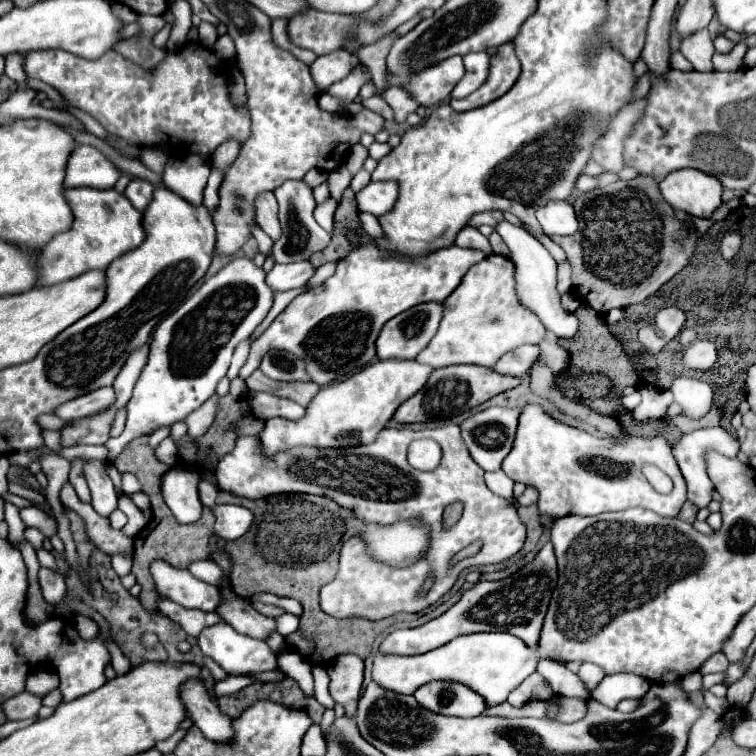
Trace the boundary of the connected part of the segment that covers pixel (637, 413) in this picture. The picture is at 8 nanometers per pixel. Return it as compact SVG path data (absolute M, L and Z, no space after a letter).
M648 385L642 387L640 393L642 393L640 405L630 411L632 417L634 417L634 421L638 421L638 423L646 423L646 421L664 417L666 407L674 401L670 391L660 391L656 387L648 387Z

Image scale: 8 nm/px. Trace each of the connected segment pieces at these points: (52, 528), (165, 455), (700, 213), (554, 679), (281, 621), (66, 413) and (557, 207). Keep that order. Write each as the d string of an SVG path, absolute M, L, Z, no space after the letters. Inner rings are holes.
M26 507L26 509L20 511L20 517L26 523L26 527L36 527L46 537L56 535L56 521L48 513L44 513L42 509L38 509L38 507Z
M167 437L159 444L155 449L155 457L169 466L177 463L177 448L171 437Z
M696 169L670 173L660 183L660 193L674 211L684 211L692 217L708 217L722 205L720 181Z
M540 659L538 661L538 673L550 683L554 695L580 697L580 699L590 697L584 681L576 673L566 669L562 663L556 663L550 659Z
M282 613L282 615L274 617L274 621L276 621L276 631L284 637L298 629L298 617L292 615L292 613Z
M104 387L104 389L96 389L90 391L88 395L74 399L72 403L60 407L60 411L56 411L56 415L64 421L78 421L84 417L92 417L98 415L102 411L108 411L116 401L114 389L112 387Z
M548 201L536 211L536 217L546 235L572 235L578 227L570 201Z

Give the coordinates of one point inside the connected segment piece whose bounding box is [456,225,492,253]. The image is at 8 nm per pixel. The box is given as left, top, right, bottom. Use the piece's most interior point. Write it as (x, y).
(469, 236)

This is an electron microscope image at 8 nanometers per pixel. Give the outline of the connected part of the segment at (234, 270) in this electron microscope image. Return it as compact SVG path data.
M236 257L194 289L178 309L154 327L148 363L136 381L132 399L128 401L126 429L120 437L106 443L110 449L110 461L114 461L132 439L182 421L190 411L198 409L214 395L218 381L230 367L232 351L240 341L250 337L254 327L264 321L272 307L274 293L264 283L264 277L264 269L254 261L248 257Z

